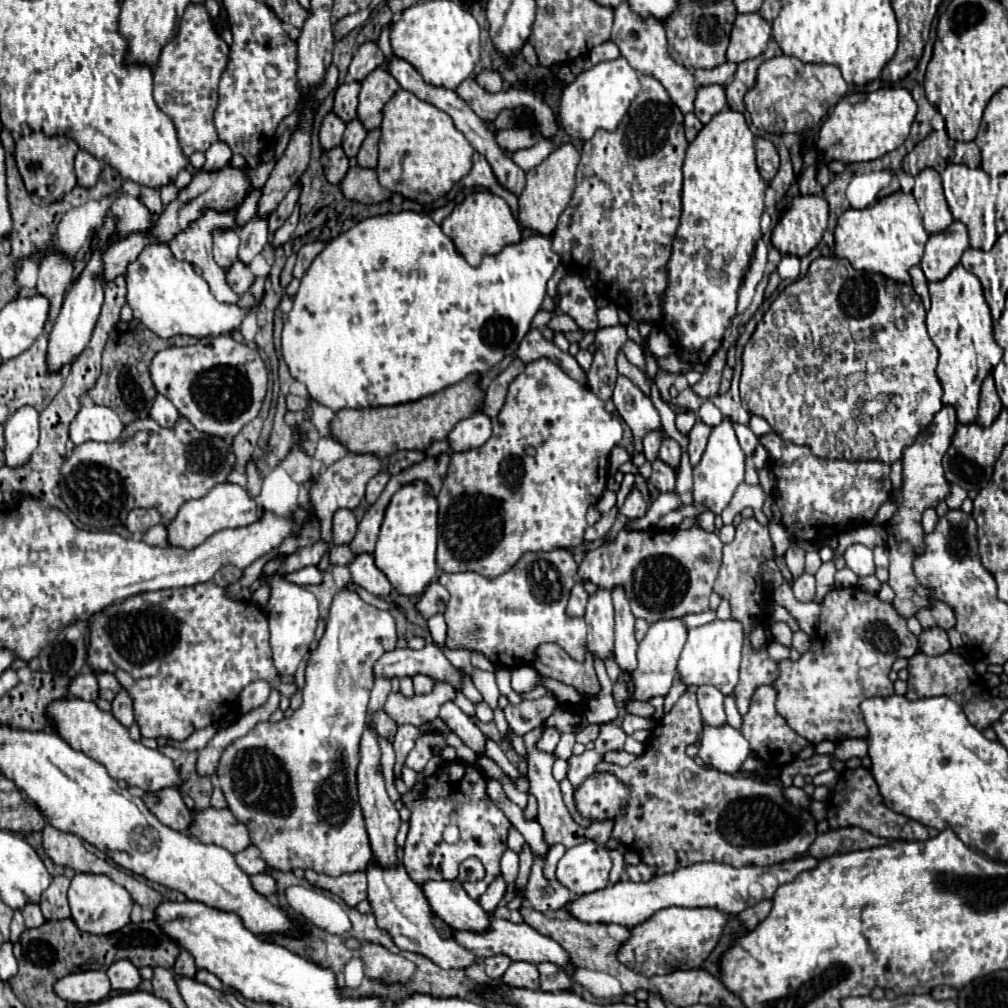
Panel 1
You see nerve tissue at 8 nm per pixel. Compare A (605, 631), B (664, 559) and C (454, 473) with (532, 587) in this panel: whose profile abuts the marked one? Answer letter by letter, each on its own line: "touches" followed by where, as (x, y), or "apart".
A: touches (585, 631)
B: touches (577, 570)
C: touches (510, 567)

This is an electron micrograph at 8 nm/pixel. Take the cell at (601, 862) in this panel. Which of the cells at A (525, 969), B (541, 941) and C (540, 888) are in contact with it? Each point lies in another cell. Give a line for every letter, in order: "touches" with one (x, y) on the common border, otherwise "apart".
A: apart
B: apart
C: touches (565, 886)

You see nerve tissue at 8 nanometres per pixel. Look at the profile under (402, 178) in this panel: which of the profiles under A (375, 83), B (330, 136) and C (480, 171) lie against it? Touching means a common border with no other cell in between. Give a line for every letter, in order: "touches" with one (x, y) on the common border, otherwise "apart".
A: touches (384, 105)
B: apart
C: touches (469, 170)

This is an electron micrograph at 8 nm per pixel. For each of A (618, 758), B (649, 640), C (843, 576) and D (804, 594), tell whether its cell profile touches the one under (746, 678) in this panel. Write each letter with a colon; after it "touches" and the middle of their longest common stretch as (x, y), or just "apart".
A: apart
B: apart
C: apart
D: apart

